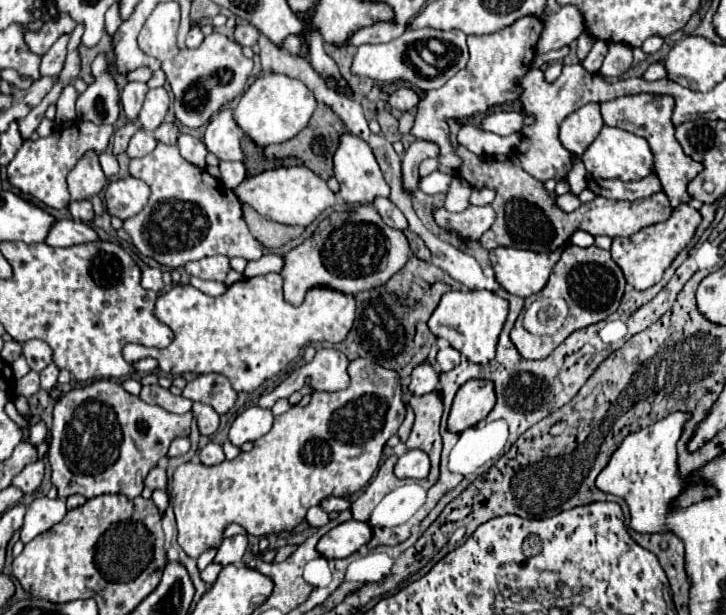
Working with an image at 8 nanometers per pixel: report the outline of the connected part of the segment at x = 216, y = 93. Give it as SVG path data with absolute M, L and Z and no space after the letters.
M174 1L158 4L148 16L138 44L148 54L162 62L166 80L174 92L174 114L188 128L204 126L224 104L242 94L244 84L252 72L252 60L242 54L242 46L228 40L220 32L212 32L204 38L196 50L180 50L176 46L176 35L180 22L180 6Z

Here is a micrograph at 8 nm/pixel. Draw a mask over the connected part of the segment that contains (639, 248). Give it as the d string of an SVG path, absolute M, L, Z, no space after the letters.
M680 204L678 208L672 210L672 216L668 220L646 226L628 238L614 238L612 250L610 250L612 260L620 266L622 274L630 286L634 286L636 290L646 290L646 288L654 286L656 282L660 282L664 270L672 264L672 260L678 256L678 252L688 246L700 220L702 220L702 216L698 210L694 210L688 204Z

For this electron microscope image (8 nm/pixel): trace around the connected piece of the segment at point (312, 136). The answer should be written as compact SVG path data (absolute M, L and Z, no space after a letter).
M318 104L310 124L292 140L284 142L284 144L270 144L264 148L264 156L268 160L274 158L300 158L314 174L318 174L322 180L332 178L332 152L336 150L336 136L340 136L340 132L346 132L344 122L326 106L326 104Z

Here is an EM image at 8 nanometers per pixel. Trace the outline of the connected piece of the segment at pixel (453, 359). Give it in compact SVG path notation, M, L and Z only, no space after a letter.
M442 348L442 350L438 350L436 362L438 362L438 368L440 368L442 372L448 372L448 370L452 370L454 366L460 364L460 352L454 350L454 348Z

